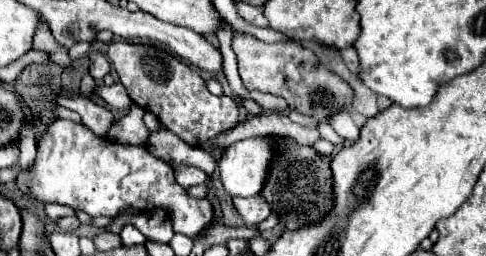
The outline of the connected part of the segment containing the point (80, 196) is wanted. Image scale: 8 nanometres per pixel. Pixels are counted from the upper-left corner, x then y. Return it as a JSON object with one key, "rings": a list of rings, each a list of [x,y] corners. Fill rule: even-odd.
{"rings":[[[57,120],[51,124],[43,138],[39,140],[37,148],[37,158],[35,164],[29,170],[21,170],[17,178],[17,186],[29,196],[29,198],[39,198],[41,202],[57,202],[65,204],[73,210],[83,210],[89,216],[107,216],[115,218],[121,212],[133,208],[139,214],[161,208],[169,214],[173,222],[173,232],[185,234],[191,240],[197,240],[199,234],[211,224],[213,220],[213,206],[207,198],[197,200],[187,194],[185,188],[181,188],[173,176],[173,168],[163,162],[161,158],[153,156],[145,146],[125,146],[119,142],[113,142],[109,138],[99,138],[91,130],[87,130],[83,124],[73,122],[73,120]]]}

